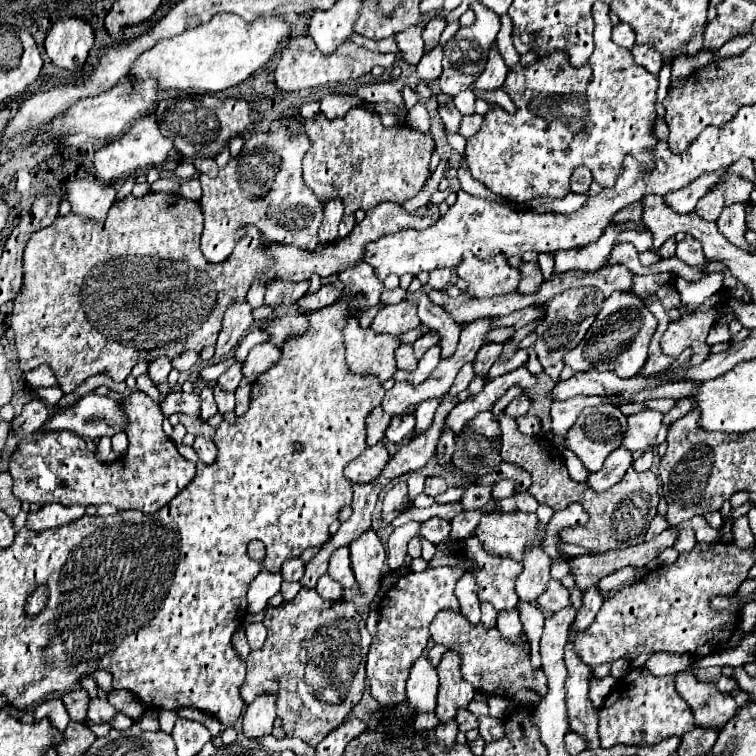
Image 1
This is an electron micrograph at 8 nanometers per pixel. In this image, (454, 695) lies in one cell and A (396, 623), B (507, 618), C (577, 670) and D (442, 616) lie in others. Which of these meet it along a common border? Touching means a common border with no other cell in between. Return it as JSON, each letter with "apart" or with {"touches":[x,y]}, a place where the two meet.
{"A":"apart","B":"apart","C":"apart","D":{"touches":[460,668]}}

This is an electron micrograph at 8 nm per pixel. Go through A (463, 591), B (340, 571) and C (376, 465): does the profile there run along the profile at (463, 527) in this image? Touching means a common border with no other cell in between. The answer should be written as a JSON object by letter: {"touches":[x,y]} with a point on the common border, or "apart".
{"A":"apart","B":"apart","C":"apart"}

